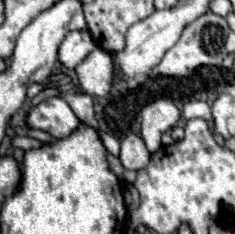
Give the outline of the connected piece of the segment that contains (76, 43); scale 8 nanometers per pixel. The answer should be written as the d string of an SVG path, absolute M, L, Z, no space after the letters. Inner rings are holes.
M73 30L65 36L65 40L59 46L59 62L73 70L79 62L83 62L83 58L95 48L93 38L89 36L87 30Z

